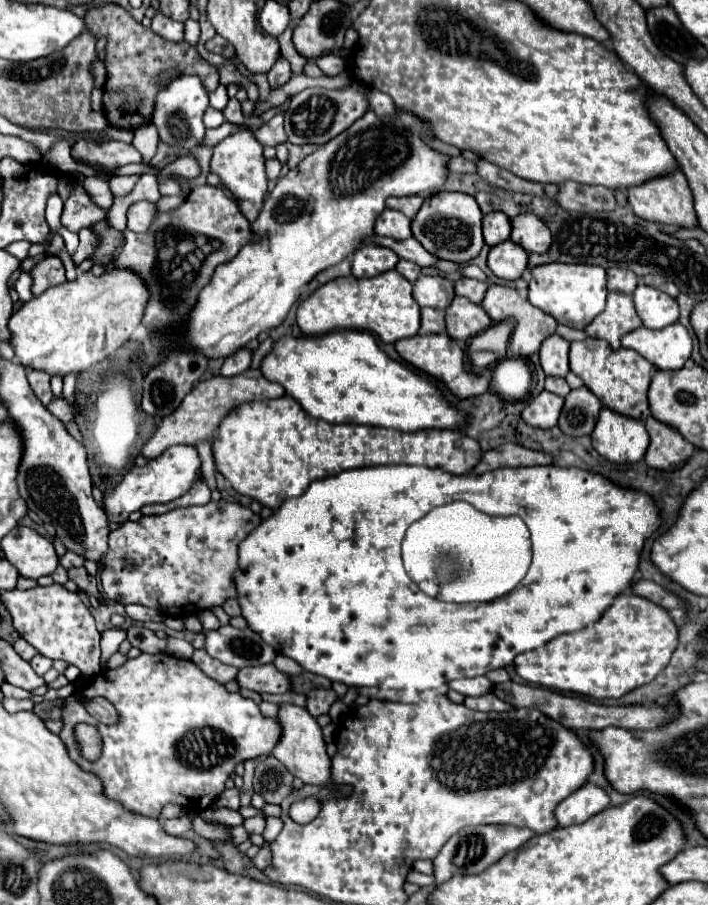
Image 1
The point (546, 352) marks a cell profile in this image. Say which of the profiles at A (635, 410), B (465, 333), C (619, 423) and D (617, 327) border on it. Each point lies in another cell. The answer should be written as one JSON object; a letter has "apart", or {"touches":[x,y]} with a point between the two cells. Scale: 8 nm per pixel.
{"A":{"touches":[568,358]},"B":"apart","C":"apart","D":"apart"}

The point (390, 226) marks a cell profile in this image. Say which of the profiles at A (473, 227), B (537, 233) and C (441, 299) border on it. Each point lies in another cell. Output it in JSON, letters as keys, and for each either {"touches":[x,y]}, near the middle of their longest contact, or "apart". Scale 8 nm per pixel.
{"A":{"touches":[410,228]},"B":"apart","C":"apart"}

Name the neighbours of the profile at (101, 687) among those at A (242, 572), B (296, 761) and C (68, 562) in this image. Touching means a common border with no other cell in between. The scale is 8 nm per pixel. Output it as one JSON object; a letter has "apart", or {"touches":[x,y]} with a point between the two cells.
{"A":"apart","B":{"touches":[279,735]},"C":"apart"}

